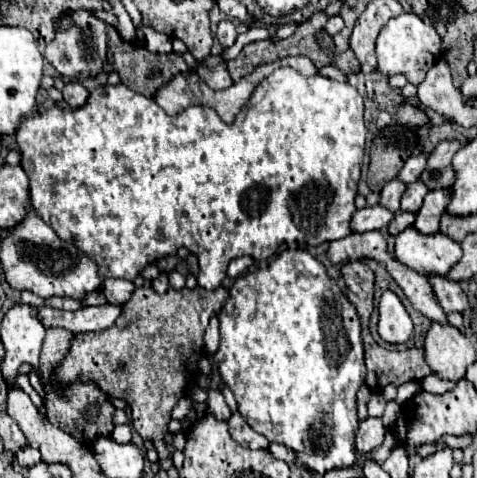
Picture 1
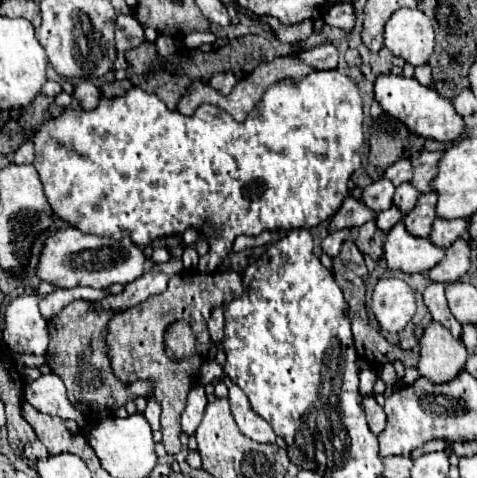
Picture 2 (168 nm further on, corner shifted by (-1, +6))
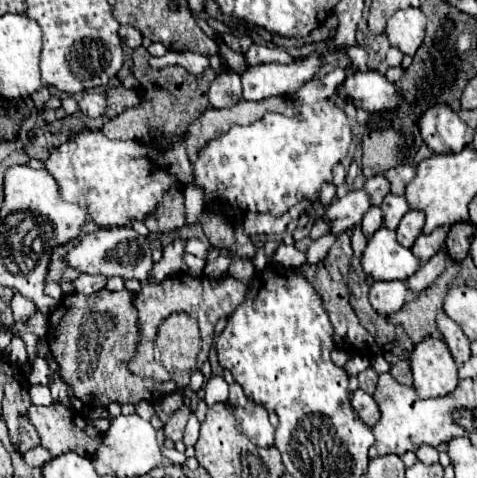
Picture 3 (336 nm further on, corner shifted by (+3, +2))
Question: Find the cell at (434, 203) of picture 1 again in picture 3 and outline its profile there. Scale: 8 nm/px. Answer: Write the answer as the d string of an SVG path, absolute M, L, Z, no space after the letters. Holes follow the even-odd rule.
M408 210L406 216L402 218L400 226L396 228L396 234L398 234L398 242L404 246L404 248L412 248L412 244L416 242L416 238L422 234L422 228L424 228L424 212L420 210Z

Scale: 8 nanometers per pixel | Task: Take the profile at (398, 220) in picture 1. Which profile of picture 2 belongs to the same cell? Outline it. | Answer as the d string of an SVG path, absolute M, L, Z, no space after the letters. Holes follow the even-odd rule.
M392 206L392 208L388 208L388 210L384 210L384 212L380 212L378 216L376 216L376 226L382 230L382 232L388 232L396 222L400 222L402 220L402 212L396 208L396 206Z

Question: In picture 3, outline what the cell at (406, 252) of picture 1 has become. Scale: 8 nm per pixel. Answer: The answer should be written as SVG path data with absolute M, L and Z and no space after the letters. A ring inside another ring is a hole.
M380 228L362 254L362 268L374 280L408 280L418 268L420 260L396 240L396 232Z

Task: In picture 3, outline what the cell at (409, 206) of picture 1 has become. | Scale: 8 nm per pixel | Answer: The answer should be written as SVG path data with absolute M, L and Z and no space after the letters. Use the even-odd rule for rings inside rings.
M388 194L384 198L380 208L384 212L384 226L390 228L390 230L396 230L400 220L402 220L402 216L410 210L408 202L404 200L404 196L392 196L392 194Z

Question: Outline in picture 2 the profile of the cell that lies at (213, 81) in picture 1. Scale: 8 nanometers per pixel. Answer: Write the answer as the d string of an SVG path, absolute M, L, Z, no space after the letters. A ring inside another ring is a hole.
M232 72L216 74L216 76L212 76L212 80L210 80L210 86L212 86L214 90L218 90L220 94L230 94L236 84L238 84L238 80L236 80L236 76L234 76Z

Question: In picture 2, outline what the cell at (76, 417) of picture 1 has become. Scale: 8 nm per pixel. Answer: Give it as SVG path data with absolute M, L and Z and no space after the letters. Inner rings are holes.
M76 300L70 302L68 306L62 308L60 314L56 314L50 322L48 322L48 332L50 332L50 348L46 354L46 362L52 366L52 372L58 374L62 378L62 382L66 384L68 390L68 398L74 404L74 408L78 408L86 418L90 420L100 420L106 416L112 416L114 410L118 410L120 406L124 406L128 400L134 400L138 396L150 396L154 382L152 380L136 380L136 382L120 382L110 366L110 356L108 356L108 348L106 348L106 332L108 332L108 322L112 320L116 312L114 310L96 310L92 308L90 300Z

